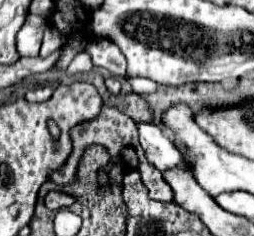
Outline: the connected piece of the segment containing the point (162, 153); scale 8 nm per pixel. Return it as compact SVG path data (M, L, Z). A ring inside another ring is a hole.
M137 123L139 141L147 155L147 161L153 163L159 171L171 167L185 167L183 155L175 147L175 143L153 123Z

